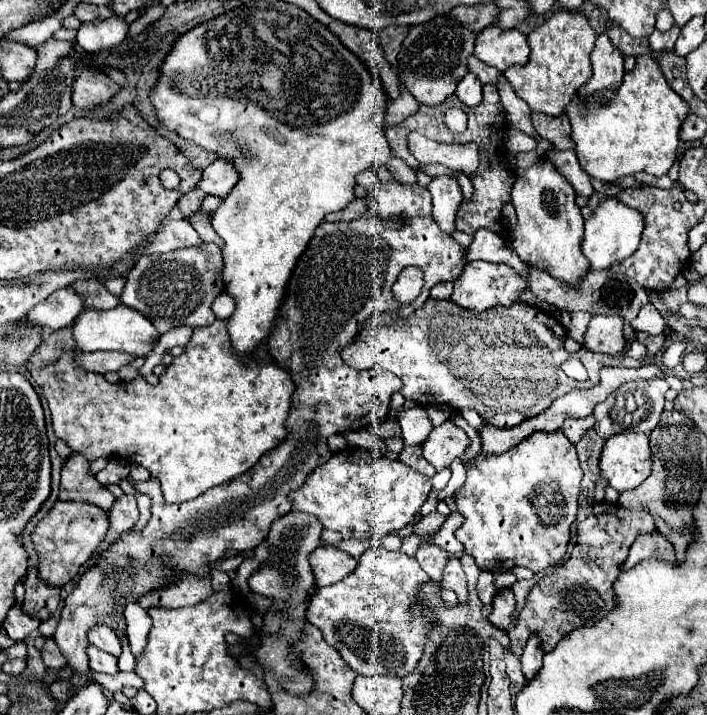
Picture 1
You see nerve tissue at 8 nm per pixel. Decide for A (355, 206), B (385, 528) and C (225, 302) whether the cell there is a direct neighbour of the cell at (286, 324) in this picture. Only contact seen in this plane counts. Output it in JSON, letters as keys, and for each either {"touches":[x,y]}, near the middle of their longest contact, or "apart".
{"A":{"touches":[345,220]},"B":{"touches":[304,482]},"C":"apart"}

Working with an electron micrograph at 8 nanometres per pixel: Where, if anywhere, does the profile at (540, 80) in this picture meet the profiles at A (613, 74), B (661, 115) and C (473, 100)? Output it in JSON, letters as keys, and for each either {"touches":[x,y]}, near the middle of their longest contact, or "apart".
{"A":{"touches":[591,64]},"B":{"touches":[568,103]},"C":"apart"}

